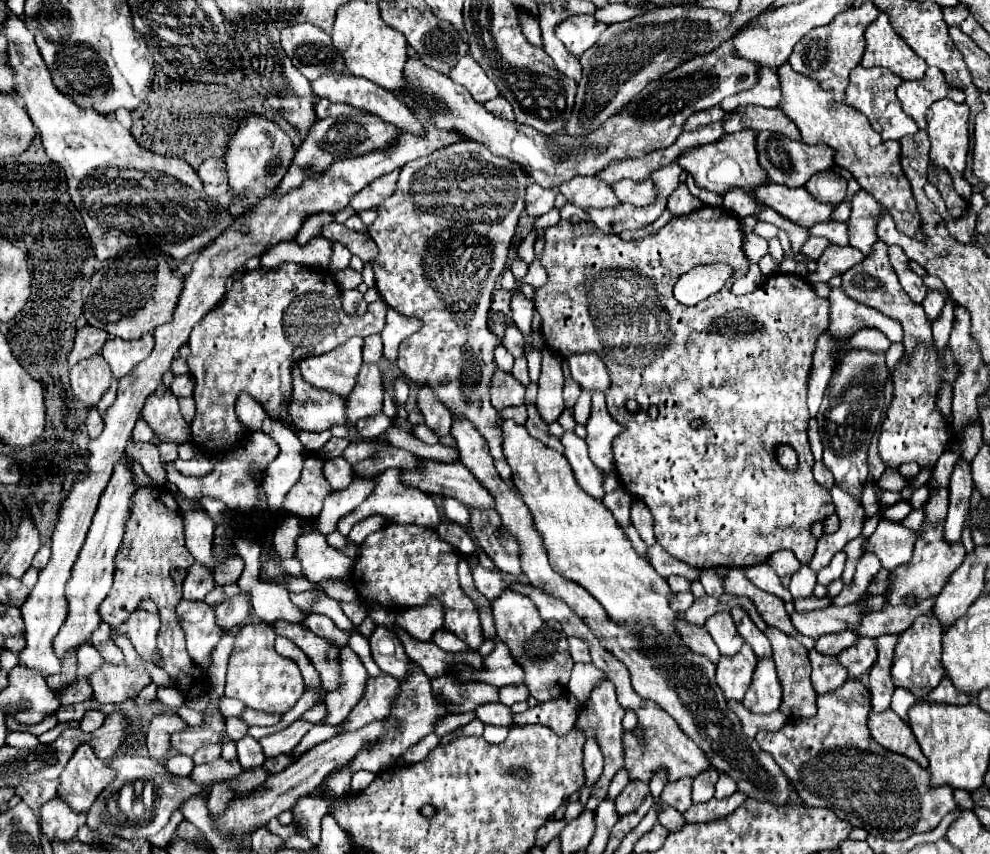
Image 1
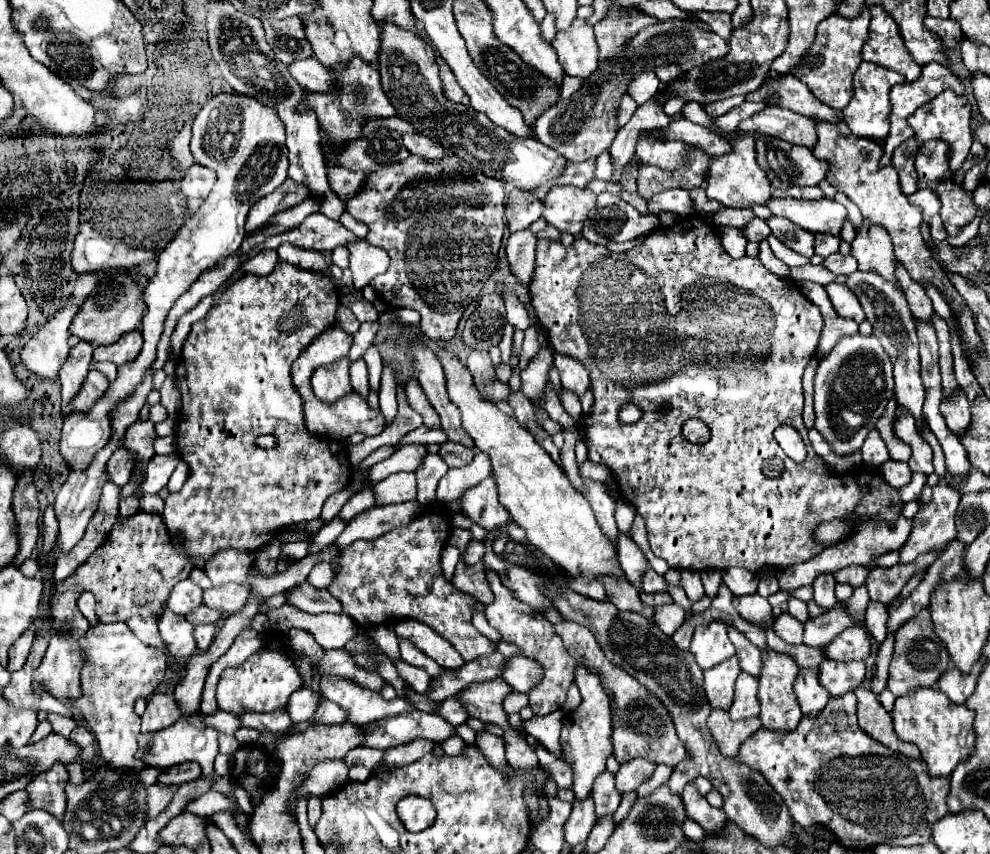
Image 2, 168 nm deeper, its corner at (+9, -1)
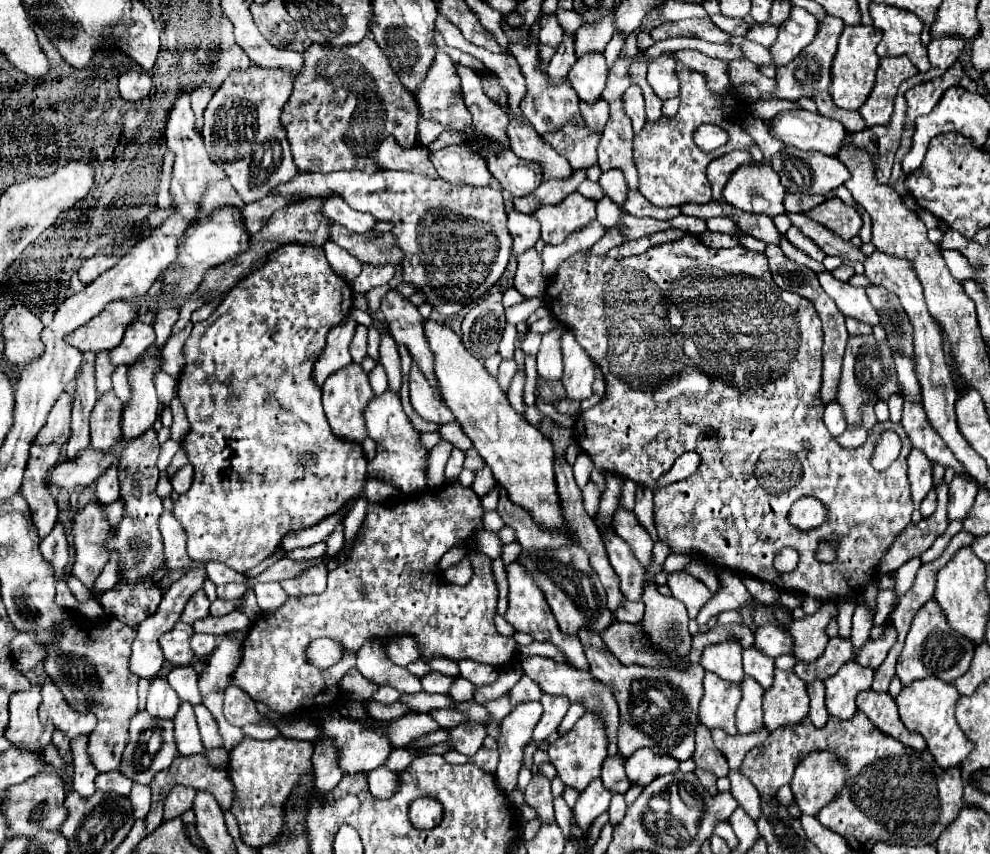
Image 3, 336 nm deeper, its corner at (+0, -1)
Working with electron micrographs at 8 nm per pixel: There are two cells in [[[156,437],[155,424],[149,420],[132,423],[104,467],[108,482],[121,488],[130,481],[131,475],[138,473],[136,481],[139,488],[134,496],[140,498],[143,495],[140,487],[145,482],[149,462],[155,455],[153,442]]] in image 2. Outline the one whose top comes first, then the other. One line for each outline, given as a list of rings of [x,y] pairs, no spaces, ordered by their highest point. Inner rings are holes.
[[[136,420],[125,431],[125,435],[121,439],[120,445],[128,448],[133,453],[134,459],[131,467],[131,475],[136,475],[139,488],[134,493],[135,497],[141,497],[141,485],[145,482],[147,475],[147,467],[149,462],[154,458],[155,452],[153,447],[154,439],[156,439],[155,424],[149,420]]]
[[[119,445],[108,459],[107,466],[104,467],[108,482],[114,483],[118,488],[124,487],[131,478],[131,467],[133,463],[133,453]]]

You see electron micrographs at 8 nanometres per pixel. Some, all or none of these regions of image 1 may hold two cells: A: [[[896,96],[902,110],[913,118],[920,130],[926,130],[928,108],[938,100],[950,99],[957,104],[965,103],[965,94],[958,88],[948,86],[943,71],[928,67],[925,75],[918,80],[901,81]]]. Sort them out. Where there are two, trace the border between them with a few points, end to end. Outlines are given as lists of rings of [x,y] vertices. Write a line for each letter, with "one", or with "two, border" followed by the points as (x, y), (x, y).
A: one

